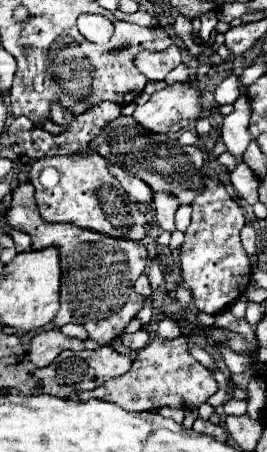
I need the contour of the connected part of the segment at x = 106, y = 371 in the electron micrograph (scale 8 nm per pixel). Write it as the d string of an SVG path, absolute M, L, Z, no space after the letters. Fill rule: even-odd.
M104 345L96 349L96 353L86 351L86 367L92 371L90 377L94 375L94 381L98 379L98 387L100 387L104 381L128 373L132 367L132 359L126 355L118 355L112 347ZM96 369L98 369L98 375L96 375Z

